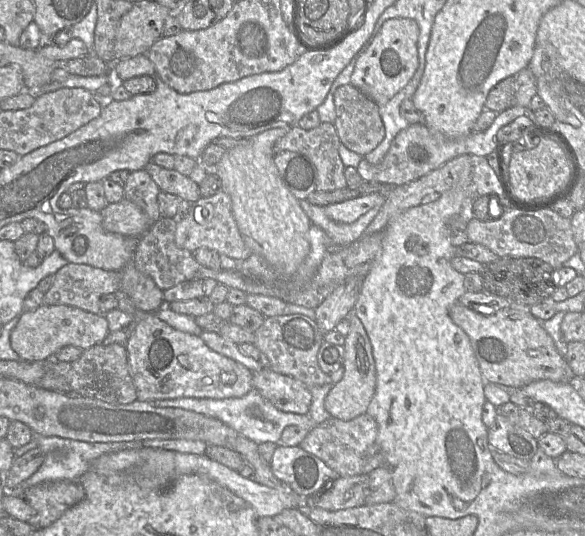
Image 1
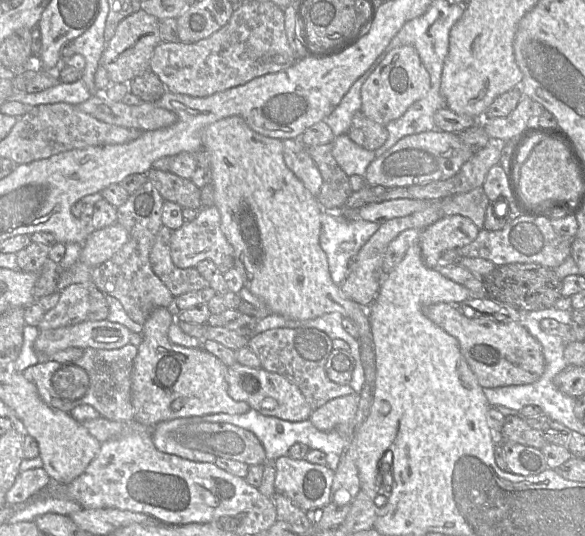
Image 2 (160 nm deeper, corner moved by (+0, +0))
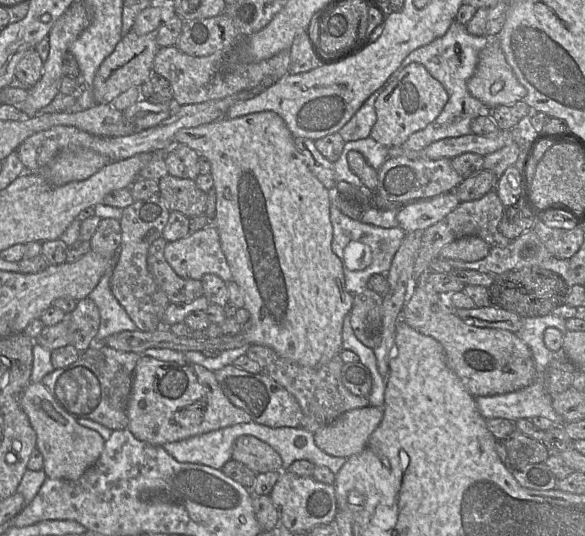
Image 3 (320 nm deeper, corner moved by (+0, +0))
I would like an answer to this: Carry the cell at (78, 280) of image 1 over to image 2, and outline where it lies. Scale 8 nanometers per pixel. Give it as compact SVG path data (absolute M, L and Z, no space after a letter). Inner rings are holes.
M90 281L73 283L60 291L57 305L46 311L38 329L72 326L87 320Z

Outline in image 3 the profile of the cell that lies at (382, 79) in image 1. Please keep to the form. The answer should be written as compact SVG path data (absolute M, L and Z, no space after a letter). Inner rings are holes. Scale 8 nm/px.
M420 63L398 69L383 85L375 101L377 121L370 137L387 148L402 146L415 132L423 130L442 112L449 99L443 85Z

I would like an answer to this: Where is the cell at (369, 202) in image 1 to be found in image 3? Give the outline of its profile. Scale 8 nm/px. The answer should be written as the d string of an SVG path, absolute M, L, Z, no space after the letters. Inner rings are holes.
M454 192L438 195L434 198L409 202L398 208L399 228L406 233L429 228L442 220L458 205L460 200Z

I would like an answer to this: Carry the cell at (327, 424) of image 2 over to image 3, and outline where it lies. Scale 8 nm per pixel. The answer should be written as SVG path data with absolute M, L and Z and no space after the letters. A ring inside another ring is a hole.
M369 405L353 409L315 432L314 440L316 445L328 455L348 459L362 452L382 419L381 407Z

